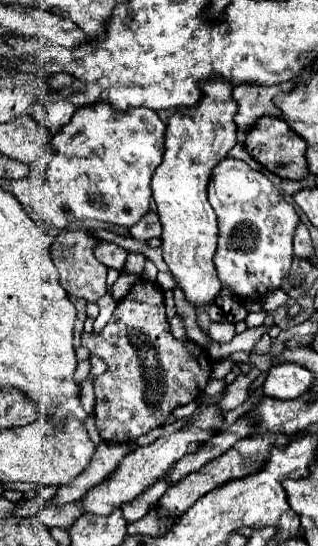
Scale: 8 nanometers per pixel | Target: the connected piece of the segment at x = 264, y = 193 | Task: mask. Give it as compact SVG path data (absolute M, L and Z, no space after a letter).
M234 157L222 159L212 169L212 177L208 183L208 201L218 215L220 237L218 237L218 249L214 255L214 265L222 285L240 301L254 301L254 299L260 301L270 291L280 289L282 279L288 275L292 267L292 259L294 259L292 241L296 235L296 225L302 223L294 205L284 199L284 195L272 185L272 181L266 175L250 169L248 163Z

